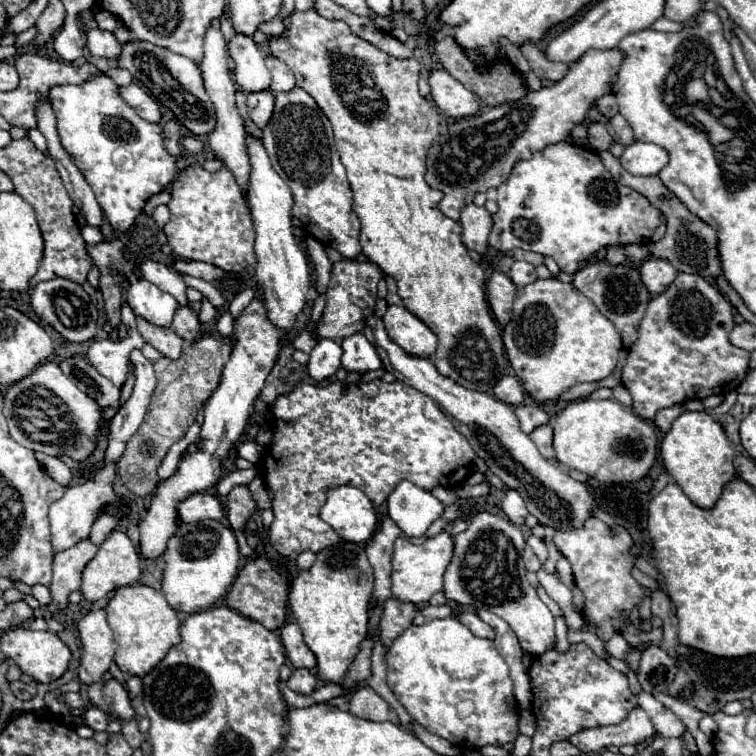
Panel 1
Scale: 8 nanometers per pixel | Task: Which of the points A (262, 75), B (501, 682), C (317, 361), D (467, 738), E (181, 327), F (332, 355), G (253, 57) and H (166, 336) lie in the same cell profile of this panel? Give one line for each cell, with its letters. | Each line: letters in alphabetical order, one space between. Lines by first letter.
A G
B D
C F
E
H

